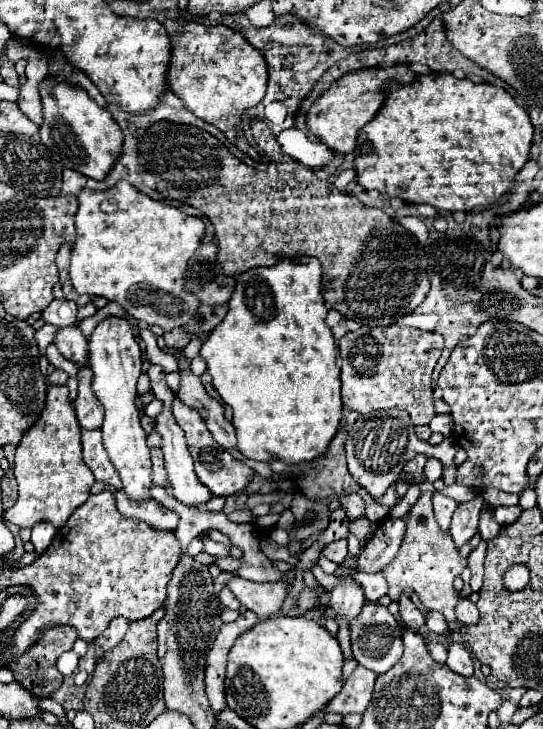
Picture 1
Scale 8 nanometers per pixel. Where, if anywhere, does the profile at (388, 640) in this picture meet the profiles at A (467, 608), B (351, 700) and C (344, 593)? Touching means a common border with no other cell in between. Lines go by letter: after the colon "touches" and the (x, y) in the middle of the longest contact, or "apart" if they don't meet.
A: apart
B: touches (367, 668)
C: touches (350, 632)

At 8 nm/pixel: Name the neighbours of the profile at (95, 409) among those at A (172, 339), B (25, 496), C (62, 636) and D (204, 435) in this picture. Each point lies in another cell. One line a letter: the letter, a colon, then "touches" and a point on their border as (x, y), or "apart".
A: apart
B: touches (76, 416)
C: apart
D: apart

